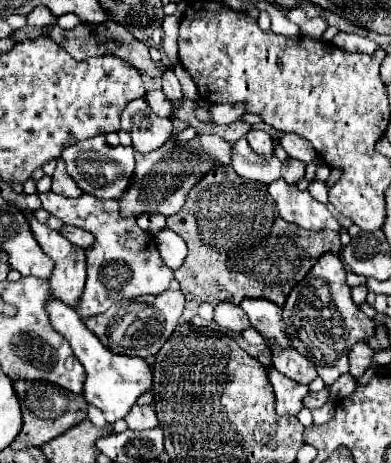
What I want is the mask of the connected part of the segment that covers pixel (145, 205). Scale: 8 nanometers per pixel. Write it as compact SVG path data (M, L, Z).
M196 134L188 142L180 142L178 136L172 136L164 146L136 156L136 172L132 174L132 184L128 186L128 192L118 198L120 214L122 216L140 216L144 212L152 214L164 214L172 216L176 214L186 198L192 186L202 180L204 172L212 172L216 164L232 164L232 144L216 134Z

